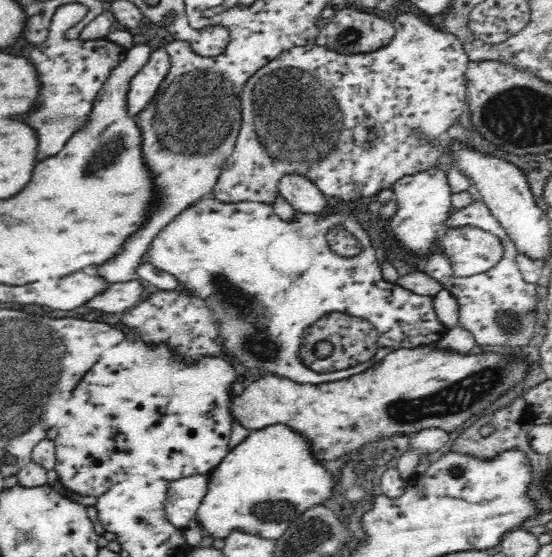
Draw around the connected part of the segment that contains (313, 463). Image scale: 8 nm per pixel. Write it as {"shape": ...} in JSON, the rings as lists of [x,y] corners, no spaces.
{"shape":[[[285,423],[250,430],[250,434],[230,448],[218,467],[210,473],[211,483],[195,519],[211,537],[227,537],[235,530],[253,532],[267,539],[279,539],[299,515],[313,507],[325,507],[337,497],[337,476],[329,471],[325,460],[318,459],[309,436]]]}

